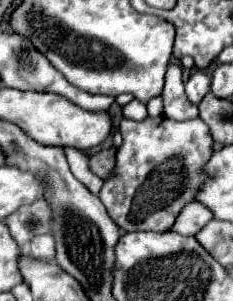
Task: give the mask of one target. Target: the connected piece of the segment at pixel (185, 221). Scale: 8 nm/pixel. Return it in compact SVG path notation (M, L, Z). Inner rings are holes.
M195 200L195 202L187 204L187 206L181 210L181 214L177 216L177 220L175 220L175 224L173 224L171 230L181 232L183 236L191 236L191 234L199 232L199 228L203 228L209 220L213 220L211 210L207 210L205 204L199 204L199 202Z

